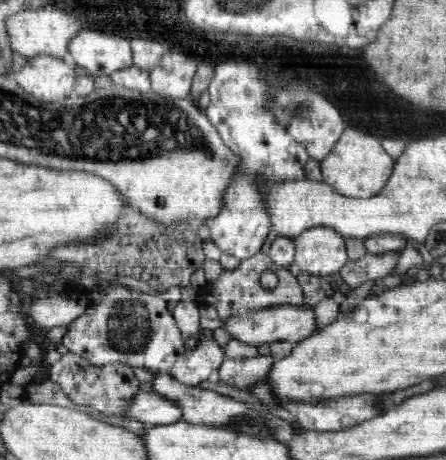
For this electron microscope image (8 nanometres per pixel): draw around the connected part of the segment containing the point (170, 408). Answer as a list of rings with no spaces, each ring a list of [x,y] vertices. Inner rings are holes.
[[[141,391],[131,399],[126,416],[147,425],[164,425],[181,421],[182,410],[169,398]]]

